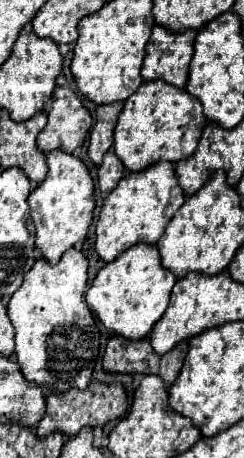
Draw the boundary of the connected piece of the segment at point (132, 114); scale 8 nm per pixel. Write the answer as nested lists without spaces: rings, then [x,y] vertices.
[[[162,79],[144,81],[136,93],[124,101],[114,131],[114,153],[130,171],[142,171],[160,159],[176,163],[196,151],[204,125],[206,117],[202,113],[202,103],[186,89],[178,89]]]

